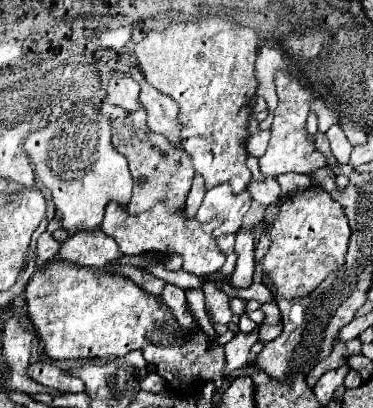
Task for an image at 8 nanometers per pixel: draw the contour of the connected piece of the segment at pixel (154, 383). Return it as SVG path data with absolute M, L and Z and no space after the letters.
M149 372L149 376L141 384L141 390L145 392L161 392L165 388L167 388L167 382L157 372Z

